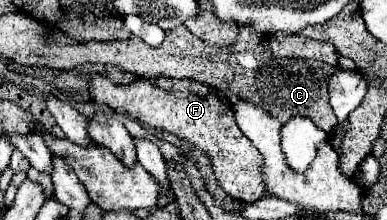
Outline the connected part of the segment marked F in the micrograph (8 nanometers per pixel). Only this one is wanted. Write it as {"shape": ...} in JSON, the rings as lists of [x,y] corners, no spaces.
{"shape":[[[92,74],[90,100],[96,104],[108,104],[114,110],[124,110],[136,122],[150,128],[162,128],[204,152],[210,158],[218,186],[234,200],[256,202],[262,198],[264,186],[258,178],[260,152],[256,152],[254,144],[240,132],[232,106],[216,88],[190,78],[164,76],[138,78],[130,84],[114,84],[104,74]]]}

